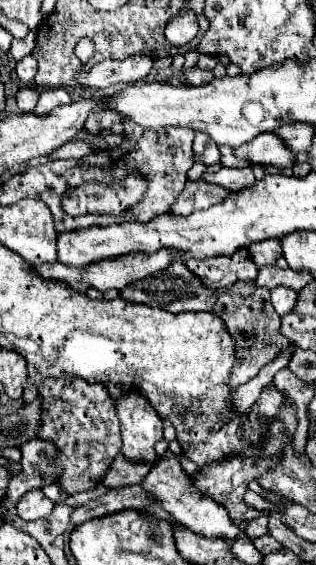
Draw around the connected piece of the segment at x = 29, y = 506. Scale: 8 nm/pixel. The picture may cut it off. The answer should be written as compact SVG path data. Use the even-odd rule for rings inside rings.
M42 490L26 492L16 504L16 512L22 520L40 520L44 516L50 516L52 508L54 508L54 502L46 498Z

